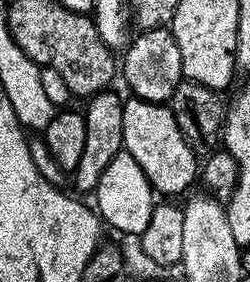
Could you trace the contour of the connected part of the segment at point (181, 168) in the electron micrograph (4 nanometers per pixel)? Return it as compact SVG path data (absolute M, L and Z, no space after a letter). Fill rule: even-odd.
M132 97L124 100L123 141L124 150L135 157L135 165L143 169L147 181L154 192L161 197L181 195L199 179L199 156L179 131L170 107L163 103L148 103Z

